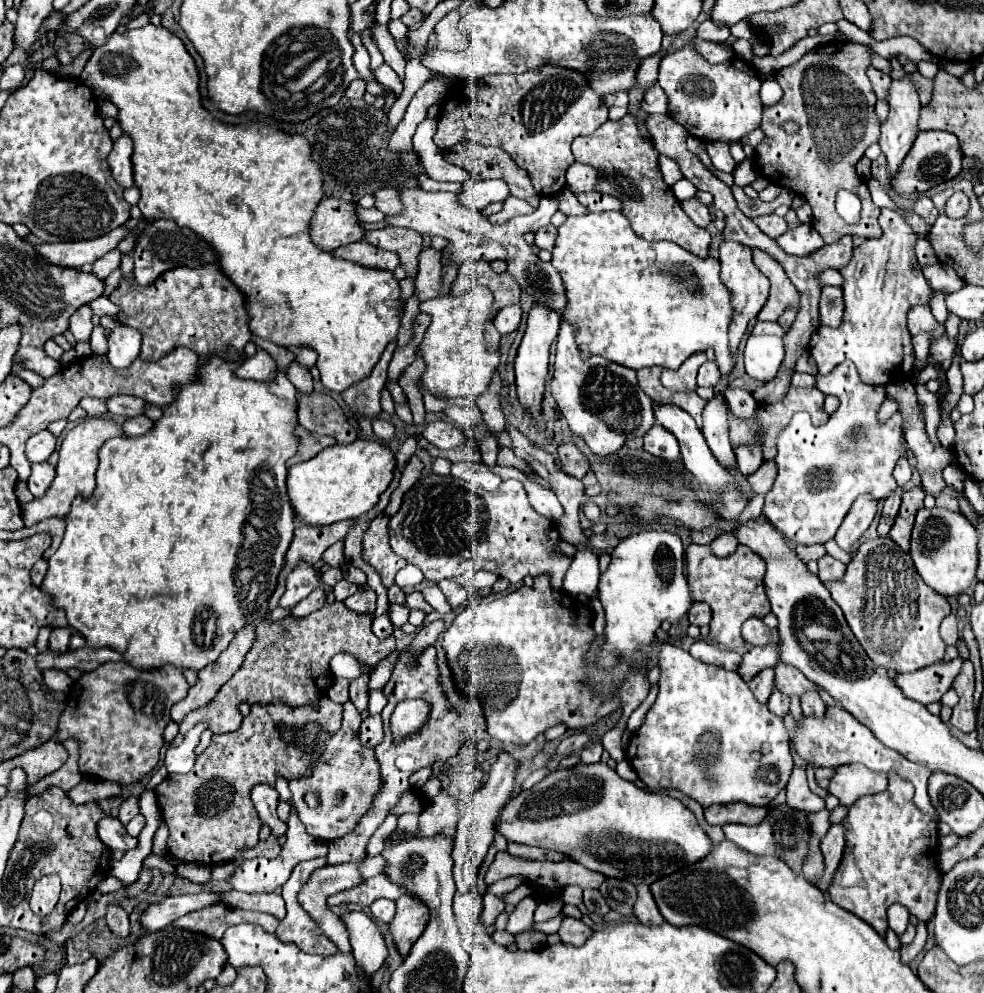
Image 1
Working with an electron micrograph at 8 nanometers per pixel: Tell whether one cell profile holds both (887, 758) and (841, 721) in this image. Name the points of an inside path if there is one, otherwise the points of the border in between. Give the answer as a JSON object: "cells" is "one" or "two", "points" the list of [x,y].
{"cells":"one","points":[[887,757],[859,731]]}

